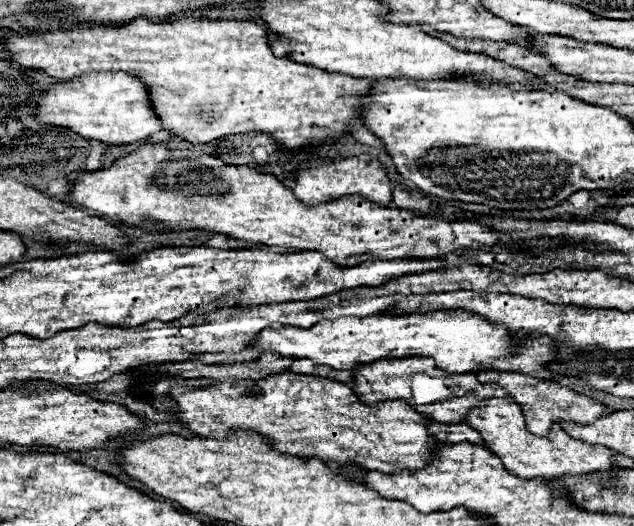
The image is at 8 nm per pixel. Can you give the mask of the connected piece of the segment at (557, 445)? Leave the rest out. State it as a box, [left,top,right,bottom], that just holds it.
[467,398,615,480]

